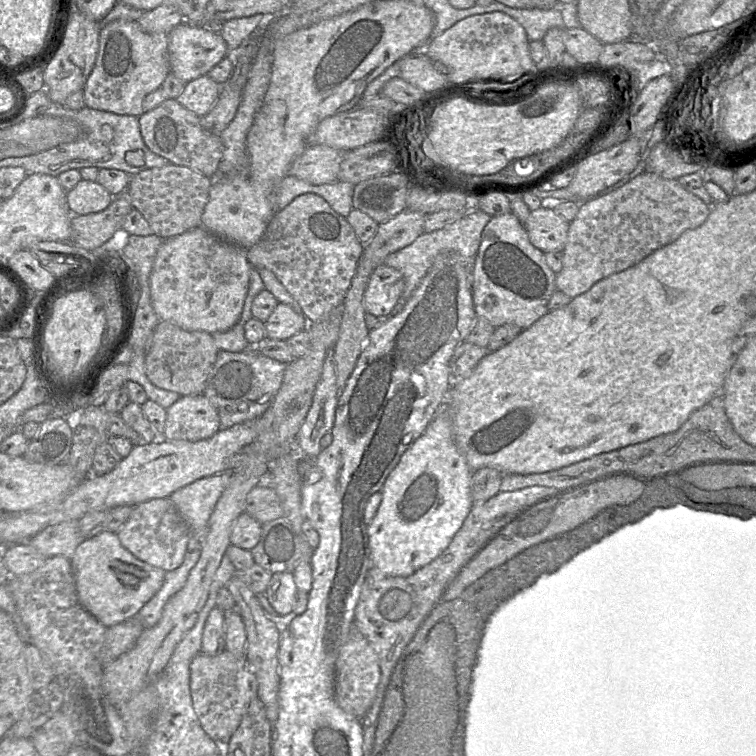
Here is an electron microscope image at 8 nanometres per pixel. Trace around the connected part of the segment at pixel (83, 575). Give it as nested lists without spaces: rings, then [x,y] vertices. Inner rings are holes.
[[[101,531],[91,538],[84,539],[77,546],[71,558],[71,565],[80,604],[107,628],[135,617],[159,591],[166,574],[164,570],[136,558],[121,545],[117,534],[109,531]]]

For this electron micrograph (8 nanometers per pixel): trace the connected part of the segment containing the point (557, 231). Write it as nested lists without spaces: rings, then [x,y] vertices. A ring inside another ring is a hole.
[[[540,207],[530,212],[524,224],[532,245],[543,253],[562,252],[568,239],[570,222],[553,207]]]

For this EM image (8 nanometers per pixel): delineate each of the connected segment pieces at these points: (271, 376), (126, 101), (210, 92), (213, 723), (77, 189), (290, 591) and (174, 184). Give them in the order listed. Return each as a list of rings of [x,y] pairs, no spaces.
[[[265,268],[252,269],[248,293],[238,323],[228,331],[212,334],[220,351],[208,375],[202,395],[217,410],[220,430],[249,420],[257,420],[271,405],[283,382],[287,364],[250,349],[250,344],[245,338],[244,326],[253,317],[251,313],[253,300],[264,289],[271,292],[279,303],[289,305],[300,312],[296,300],[273,272]]]
[[[137,21],[110,22],[100,28],[95,66],[83,88],[86,106],[140,117],[144,113],[144,98],[160,88],[169,73],[168,33],[146,32]]]
[[[204,75],[188,82],[176,100],[186,109],[202,118],[210,112],[217,102],[220,87],[211,77]]]
[[[228,650],[215,656],[201,652],[190,663],[190,693],[205,733],[215,742],[229,742],[250,702],[258,696],[258,683],[246,656],[236,656]]]
[[[81,180],[67,191],[68,207],[72,215],[87,215],[105,210],[114,196],[97,181]]]
[[[287,571],[273,574],[264,594],[275,613],[285,616],[294,610],[297,590],[292,571]]]
[[[170,163],[130,176],[127,189],[133,208],[143,215],[154,234],[165,240],[201,226],[211,185],[212,179],[188,167]]]

